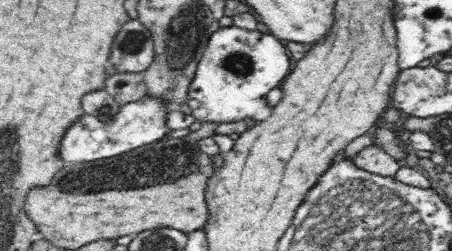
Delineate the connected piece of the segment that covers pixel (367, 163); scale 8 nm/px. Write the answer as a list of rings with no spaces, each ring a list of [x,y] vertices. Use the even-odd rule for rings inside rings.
[[[376,146],[365,147],[351,160],[361,170],[387,178],[394,177],[401,168],[399,160],[392,158],[390,154]]]

